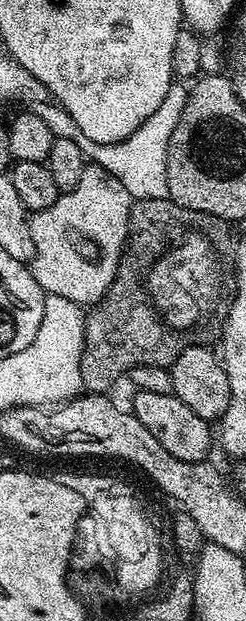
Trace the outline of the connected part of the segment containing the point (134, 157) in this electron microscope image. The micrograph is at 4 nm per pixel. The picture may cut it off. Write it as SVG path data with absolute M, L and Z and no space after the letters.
M177 80L170 84L158 110L151 114L151 117L139 130L135 130L135 133L119 143L97 143L91 141L83 134L83 130L76 125L75 120L71 118L71 114L67 114L61 105L52 101L33 103L28 105L27 110L33 114L38 114L39 118L43 119L43 122L50 127L54 139L59 137L71 138L83 150L86 159L90 163L109 168L111 172L115 172L119 182L123 183L123 188L127 190L129 196L134 200L161 199L168 197L169 194L167 177L165 176L165 170L163 170L165 144L167 144L169 134L171 134L173 120L177 122L179 112L186 104L188 89L188 85L182 81Z

